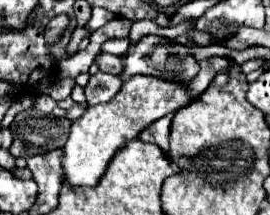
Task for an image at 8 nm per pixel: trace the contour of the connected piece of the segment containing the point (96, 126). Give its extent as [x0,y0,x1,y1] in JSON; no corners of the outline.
[63,57,233,187]

